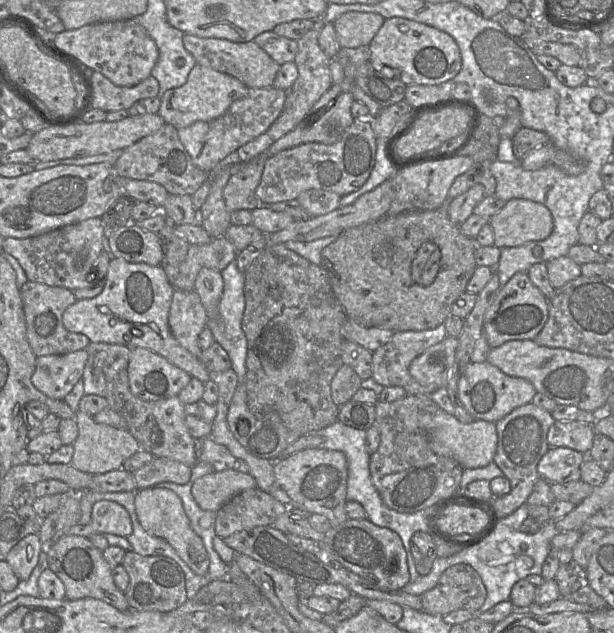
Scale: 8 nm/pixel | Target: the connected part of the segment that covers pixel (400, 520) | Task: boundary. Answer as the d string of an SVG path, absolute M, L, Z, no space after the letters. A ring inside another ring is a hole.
M338 420L333 424L321 430L311 432L317 433L323 438L323 448L335 451L341 451L347 458L347 489L346 498L348 501L356 501L360 503L366 511L367 519L379 527L388 528L396 532L403 543L407 555L407 564L410 574L410 582L416 581L419 573L411 553L411 538L415 532L422 531L427 533L426 513L428 509L418 511L416 513L400 513L389 508L381 499L377 489L371 481L369 468L370 454L366 446L366 431L347 426Z

